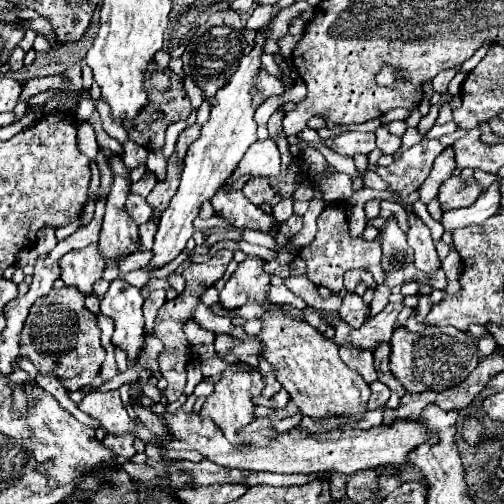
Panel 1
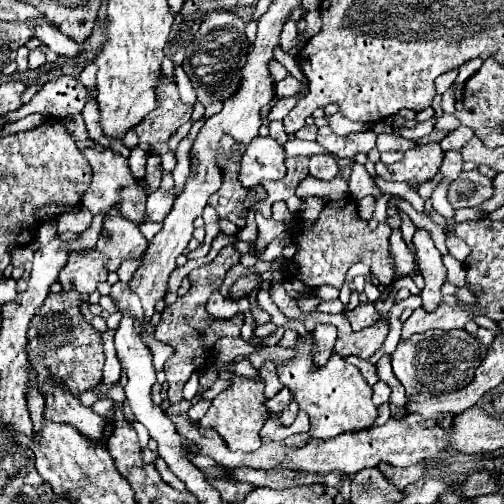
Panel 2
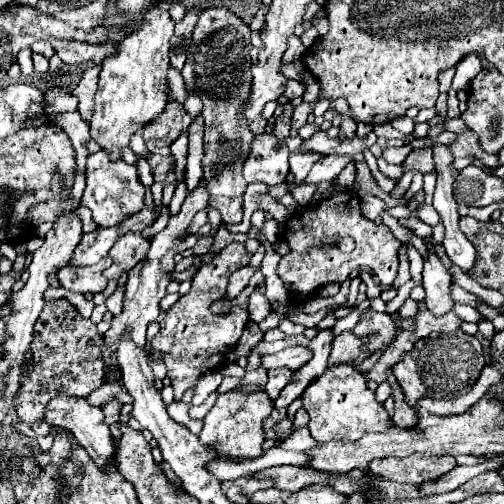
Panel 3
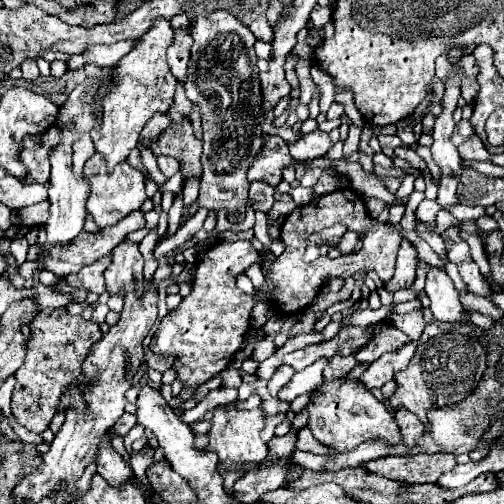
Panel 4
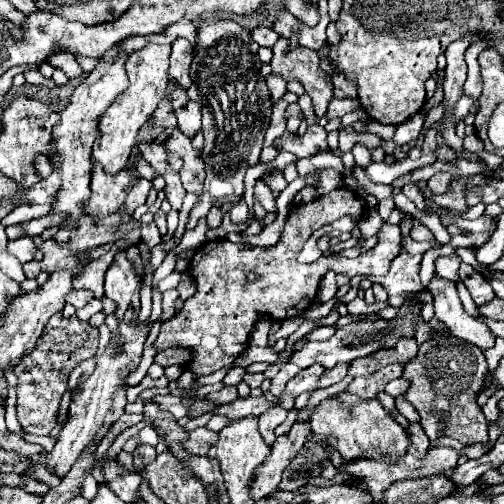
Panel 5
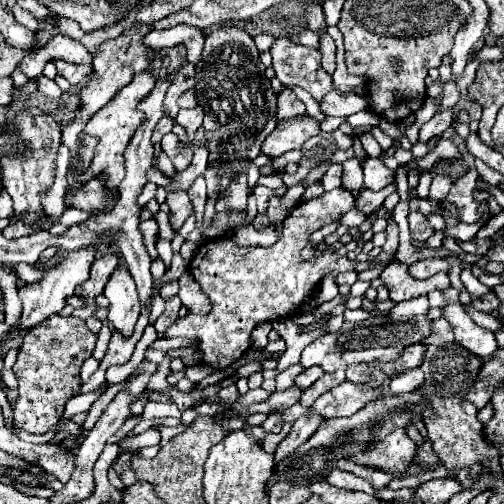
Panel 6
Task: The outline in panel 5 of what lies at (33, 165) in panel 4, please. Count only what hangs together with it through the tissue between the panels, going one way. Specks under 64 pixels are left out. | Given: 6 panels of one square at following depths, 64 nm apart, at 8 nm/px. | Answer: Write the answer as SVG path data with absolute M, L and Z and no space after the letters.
M36 156L34 168L36 168L38 178L48 178L50 176L50 160L48 160L48 156Z

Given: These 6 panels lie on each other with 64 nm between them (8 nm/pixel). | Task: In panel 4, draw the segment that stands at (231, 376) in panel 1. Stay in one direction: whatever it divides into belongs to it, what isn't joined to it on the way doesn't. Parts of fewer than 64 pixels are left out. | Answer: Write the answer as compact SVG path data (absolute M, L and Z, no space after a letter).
M236 402L230 404L220 404L212 410L212 420L210 420L210 430L208 430L208 450L216 452L218 458L226 464L240 466L244 462L260 462L268 454L266 442L260 438L264 426L266 426L266 416L264 408L258 406L254 410L242 410L236 408Z

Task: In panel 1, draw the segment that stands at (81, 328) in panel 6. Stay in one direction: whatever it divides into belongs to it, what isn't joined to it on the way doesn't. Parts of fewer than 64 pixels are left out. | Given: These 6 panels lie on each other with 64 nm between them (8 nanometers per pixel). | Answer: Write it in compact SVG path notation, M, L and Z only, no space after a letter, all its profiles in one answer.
M64 286L60 290L52 288L50 294L38 298L32 304L30 314L24 322L24 328L20 332L20 354L28 358L38 368L40 374L56 376L66 390L80 390L88 386L94 380L96 372L100 370L106 350L100 344L100 328L96 324L96 316L84 306L84 294L72 286Z

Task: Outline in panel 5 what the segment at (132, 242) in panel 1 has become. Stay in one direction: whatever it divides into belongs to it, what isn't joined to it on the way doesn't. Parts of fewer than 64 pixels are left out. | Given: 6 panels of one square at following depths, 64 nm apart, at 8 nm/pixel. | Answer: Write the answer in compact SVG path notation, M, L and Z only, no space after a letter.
M124 248L118 250L112 268L106 272L106 298L116 302L116 316L122 320L124 312L134 306L140 308L140 278L136 276L136 268L128 260Z

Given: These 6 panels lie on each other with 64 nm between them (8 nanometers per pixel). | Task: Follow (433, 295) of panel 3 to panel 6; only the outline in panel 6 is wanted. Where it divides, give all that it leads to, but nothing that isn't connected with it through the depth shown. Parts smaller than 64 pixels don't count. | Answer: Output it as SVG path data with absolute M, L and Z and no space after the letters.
M450 286L450 288L442 290L442 296L446 298L446 306L440 308L442 318L446 318L450 322L456 342L480 358L494 354L498 348L494 334L490 330L474 324L474 320L466 314L464 306L458 300L458 290Z

